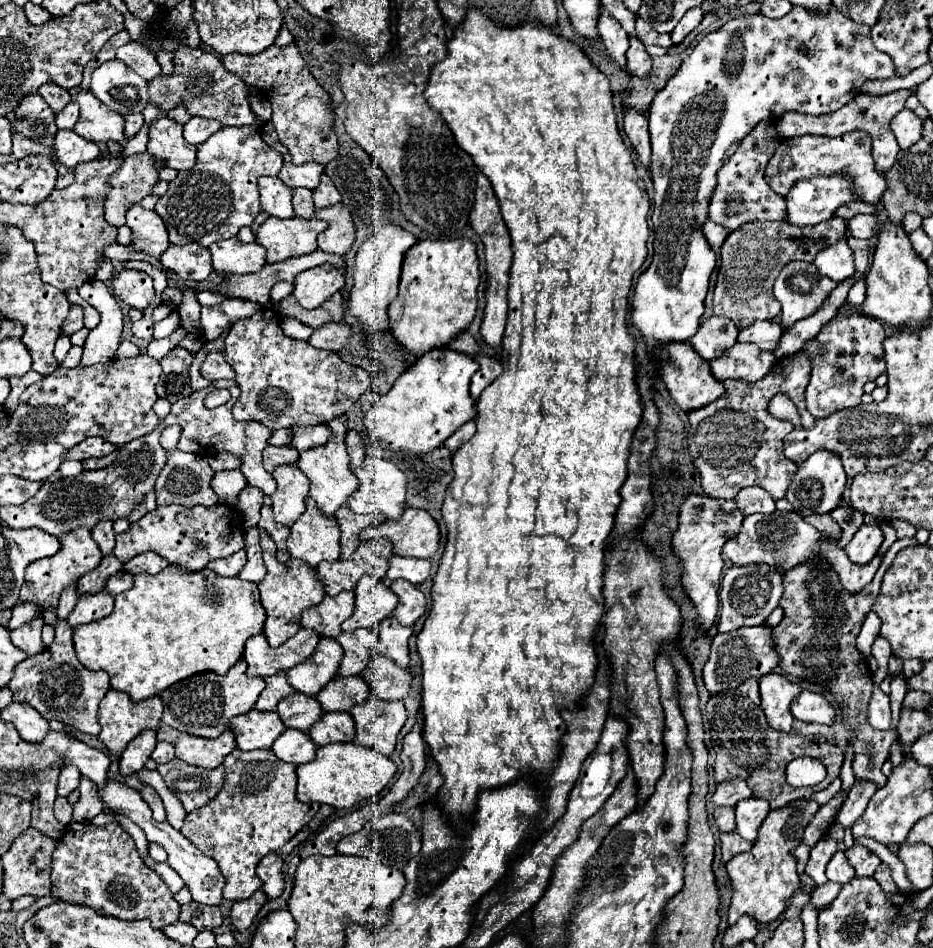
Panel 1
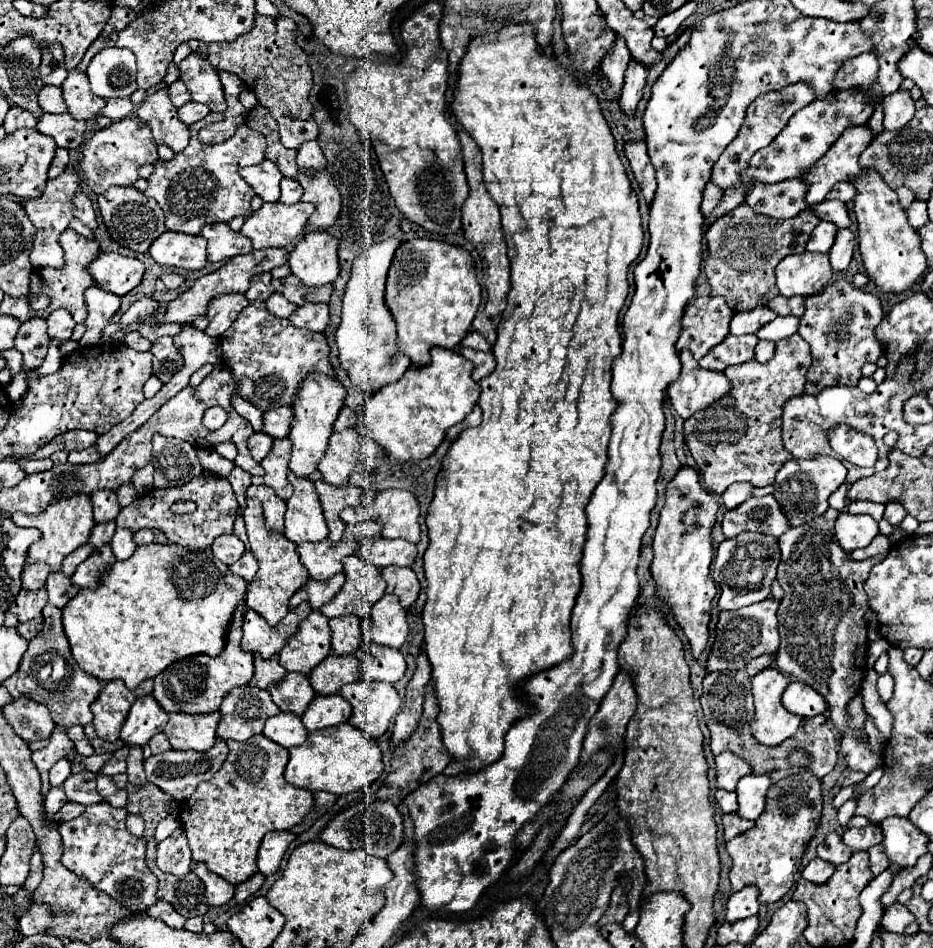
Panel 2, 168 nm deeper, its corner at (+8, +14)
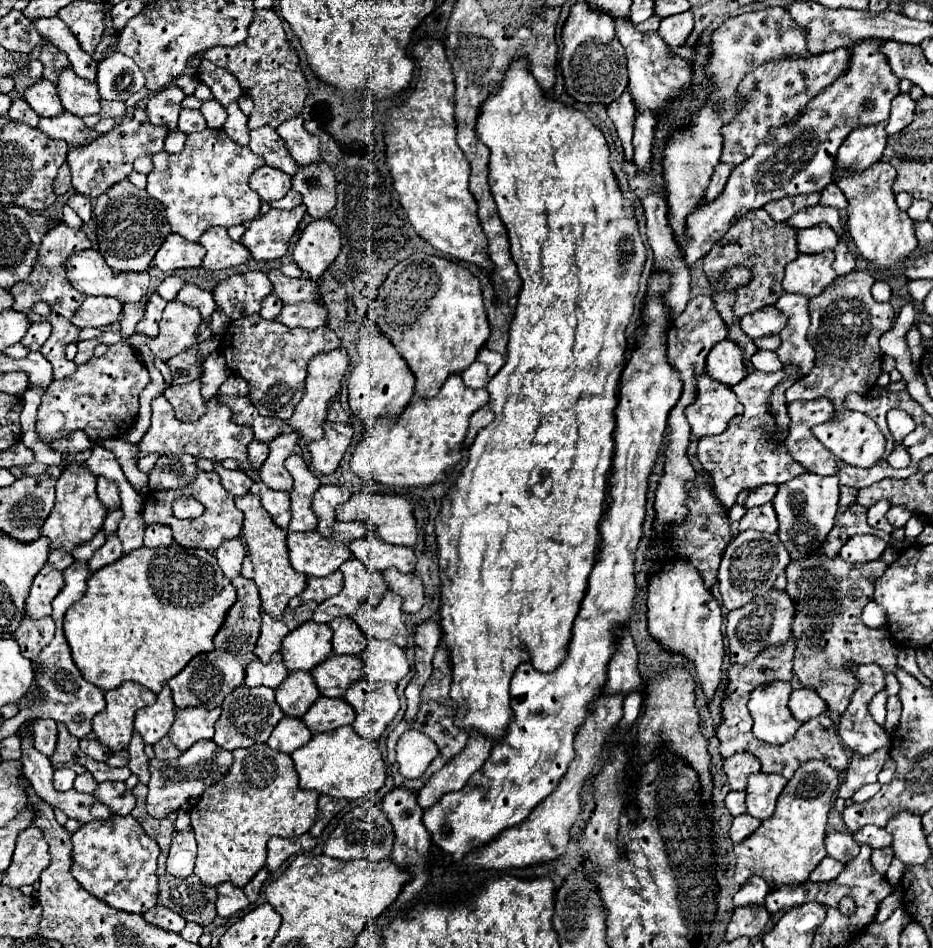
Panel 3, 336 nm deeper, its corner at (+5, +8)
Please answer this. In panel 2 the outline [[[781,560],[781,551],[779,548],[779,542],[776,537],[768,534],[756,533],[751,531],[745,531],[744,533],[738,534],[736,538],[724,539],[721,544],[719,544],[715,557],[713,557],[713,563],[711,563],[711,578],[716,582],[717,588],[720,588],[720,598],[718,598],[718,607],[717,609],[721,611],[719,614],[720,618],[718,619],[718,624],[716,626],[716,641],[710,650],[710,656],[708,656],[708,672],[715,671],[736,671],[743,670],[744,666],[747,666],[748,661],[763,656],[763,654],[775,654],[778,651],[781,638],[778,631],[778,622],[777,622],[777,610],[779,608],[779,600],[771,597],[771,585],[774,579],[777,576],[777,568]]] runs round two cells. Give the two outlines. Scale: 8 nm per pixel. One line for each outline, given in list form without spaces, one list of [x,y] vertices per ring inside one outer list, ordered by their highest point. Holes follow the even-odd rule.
[[[745,531],[736,538],[724,539],[719,544],[711,563],[711,578],[716,582],[717,588],[720,588],[717,609],[720,611],[744,609],[745,606],[755,605],[771,597],[771,585],[776,579],[780,560],[779,542],[772,535]]]
[[[769,597],[744,609],[721,611],[715,631],[716,641],[708,656],[707,671],[743,670],[748,661],[763,654],[775,654],[781,642],[777,622],[779,604],[779,600]]]

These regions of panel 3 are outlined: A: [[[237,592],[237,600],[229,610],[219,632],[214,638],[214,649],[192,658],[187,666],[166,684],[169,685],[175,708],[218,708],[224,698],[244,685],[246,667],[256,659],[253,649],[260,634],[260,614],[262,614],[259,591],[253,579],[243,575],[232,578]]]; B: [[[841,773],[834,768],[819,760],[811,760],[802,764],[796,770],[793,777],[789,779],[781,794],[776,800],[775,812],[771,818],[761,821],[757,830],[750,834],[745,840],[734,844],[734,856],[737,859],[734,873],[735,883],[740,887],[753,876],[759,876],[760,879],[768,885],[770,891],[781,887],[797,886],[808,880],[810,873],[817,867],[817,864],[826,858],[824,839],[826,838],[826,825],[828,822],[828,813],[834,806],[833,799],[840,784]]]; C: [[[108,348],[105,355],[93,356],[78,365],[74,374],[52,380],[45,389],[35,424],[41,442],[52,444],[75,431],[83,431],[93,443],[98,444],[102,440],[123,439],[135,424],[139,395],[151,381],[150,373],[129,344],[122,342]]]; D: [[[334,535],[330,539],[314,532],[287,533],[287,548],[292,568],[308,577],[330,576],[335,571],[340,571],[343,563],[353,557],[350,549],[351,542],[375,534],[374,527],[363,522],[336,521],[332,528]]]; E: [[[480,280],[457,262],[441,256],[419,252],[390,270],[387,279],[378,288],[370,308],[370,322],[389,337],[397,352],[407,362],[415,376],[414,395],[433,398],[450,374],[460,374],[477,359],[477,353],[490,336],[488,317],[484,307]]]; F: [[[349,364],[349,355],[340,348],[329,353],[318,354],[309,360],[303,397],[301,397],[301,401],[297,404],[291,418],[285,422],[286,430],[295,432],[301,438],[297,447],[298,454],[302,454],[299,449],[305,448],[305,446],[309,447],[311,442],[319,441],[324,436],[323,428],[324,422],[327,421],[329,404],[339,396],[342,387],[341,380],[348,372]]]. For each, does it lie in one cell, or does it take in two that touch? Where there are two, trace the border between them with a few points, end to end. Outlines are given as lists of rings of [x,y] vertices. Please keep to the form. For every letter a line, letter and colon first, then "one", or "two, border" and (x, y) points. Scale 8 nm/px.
A: one
B: one
C: one
D: one
E: one
F: one

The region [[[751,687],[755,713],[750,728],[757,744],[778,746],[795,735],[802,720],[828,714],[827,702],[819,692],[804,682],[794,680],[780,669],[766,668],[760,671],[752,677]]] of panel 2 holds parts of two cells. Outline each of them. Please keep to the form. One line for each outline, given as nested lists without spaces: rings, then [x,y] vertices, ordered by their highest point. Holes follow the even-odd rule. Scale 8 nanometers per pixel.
[[[766,668],[752,677],[751,687],[755,707],[754,719],[750,722],[752,736],[756,743],[766,746],[778,746],[787,738],[795,735],[801,726],[801,717],[792,714],[783,706],[782,696],[793,678],[776,668]]]
[[[792,679],[783,692],[782,703],[792,714],[802,720],[810,720],[813,716],[828,714],[827,702],[814,688]]]

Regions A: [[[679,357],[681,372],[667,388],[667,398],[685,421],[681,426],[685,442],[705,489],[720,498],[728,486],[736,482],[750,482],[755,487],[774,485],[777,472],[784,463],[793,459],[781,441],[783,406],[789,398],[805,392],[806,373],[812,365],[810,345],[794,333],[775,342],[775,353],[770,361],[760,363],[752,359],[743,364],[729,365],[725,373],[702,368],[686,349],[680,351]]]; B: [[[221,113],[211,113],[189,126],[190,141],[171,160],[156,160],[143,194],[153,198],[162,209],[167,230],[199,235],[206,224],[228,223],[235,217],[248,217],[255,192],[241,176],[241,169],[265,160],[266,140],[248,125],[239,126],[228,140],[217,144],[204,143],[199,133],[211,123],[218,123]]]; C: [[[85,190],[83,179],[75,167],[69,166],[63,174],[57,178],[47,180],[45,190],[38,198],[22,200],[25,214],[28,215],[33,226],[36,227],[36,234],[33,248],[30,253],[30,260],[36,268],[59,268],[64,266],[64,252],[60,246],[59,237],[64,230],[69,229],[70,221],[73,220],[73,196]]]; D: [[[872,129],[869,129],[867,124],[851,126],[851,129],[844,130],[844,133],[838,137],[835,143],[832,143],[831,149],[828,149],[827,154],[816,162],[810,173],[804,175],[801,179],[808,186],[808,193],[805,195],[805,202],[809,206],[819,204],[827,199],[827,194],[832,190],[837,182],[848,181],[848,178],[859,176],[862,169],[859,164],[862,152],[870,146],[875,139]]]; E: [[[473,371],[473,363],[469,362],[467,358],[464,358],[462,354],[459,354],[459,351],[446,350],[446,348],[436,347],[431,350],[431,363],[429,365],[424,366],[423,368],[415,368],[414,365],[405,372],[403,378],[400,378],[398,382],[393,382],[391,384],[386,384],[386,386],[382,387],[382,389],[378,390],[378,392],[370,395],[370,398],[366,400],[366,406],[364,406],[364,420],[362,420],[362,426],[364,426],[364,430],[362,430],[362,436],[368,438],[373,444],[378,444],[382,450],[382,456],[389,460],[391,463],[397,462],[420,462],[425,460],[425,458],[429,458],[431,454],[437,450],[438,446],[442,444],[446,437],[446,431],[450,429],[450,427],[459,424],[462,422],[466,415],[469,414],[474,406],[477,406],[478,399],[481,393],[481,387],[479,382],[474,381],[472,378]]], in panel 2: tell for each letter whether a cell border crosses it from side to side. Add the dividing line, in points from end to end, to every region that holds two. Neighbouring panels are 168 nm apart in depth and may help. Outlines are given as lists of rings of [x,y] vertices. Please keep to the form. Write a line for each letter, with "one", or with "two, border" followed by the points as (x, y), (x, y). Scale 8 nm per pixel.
A: two, border (725, 373), (724, 375), (730, 384), (728, 393), (684, 420)
B: one
C: one
D: one
E: one

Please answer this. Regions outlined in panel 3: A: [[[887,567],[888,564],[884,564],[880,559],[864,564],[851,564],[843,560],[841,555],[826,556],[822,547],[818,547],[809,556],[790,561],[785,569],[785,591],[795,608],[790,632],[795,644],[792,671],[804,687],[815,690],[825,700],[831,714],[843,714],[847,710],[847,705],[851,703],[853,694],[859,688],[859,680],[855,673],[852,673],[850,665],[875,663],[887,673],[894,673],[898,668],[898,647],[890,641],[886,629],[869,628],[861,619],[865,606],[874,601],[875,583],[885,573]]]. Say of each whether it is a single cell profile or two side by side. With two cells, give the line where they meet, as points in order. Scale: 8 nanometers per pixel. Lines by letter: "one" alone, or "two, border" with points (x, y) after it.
A: one

